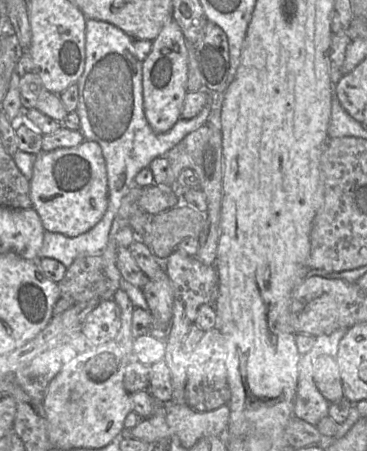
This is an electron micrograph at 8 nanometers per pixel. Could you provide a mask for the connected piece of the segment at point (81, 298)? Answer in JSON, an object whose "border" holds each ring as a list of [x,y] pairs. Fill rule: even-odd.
{"border":[[[110,233],[110,241],[101,255],[76,258],[67,268],[64,278],[58,283],[59,296],[72,296],[74,303],[71,306],[80,302],[88,302],[97,306],[105,300],[113,299],[114,293],[120,287],[121,280],[116,263],[117,249],[118,246]]]}

